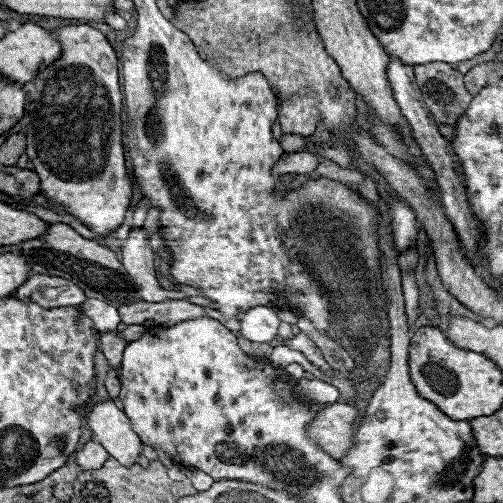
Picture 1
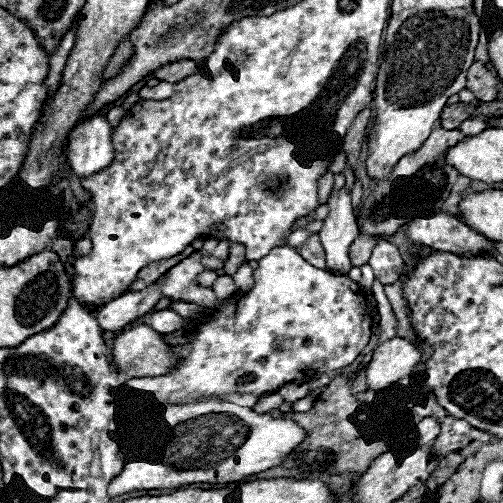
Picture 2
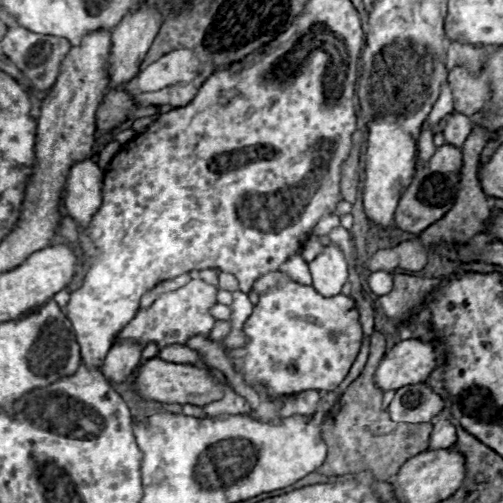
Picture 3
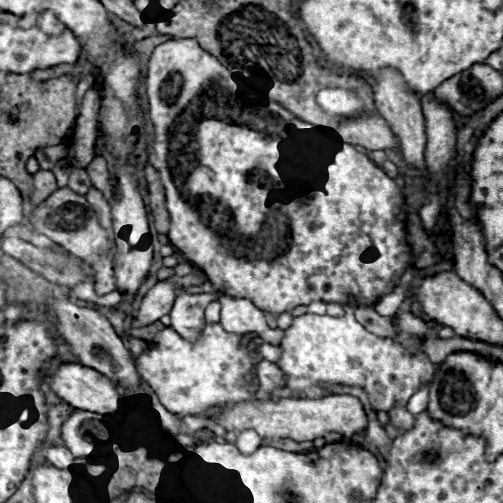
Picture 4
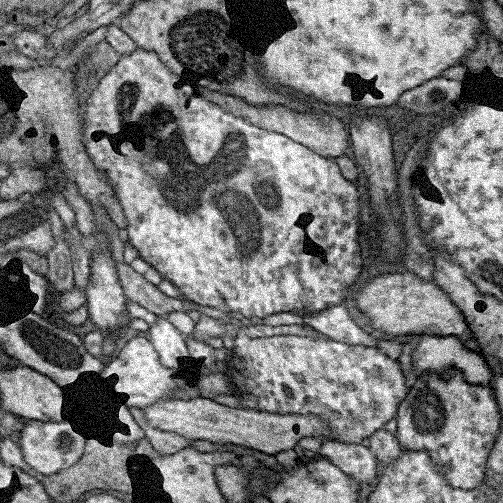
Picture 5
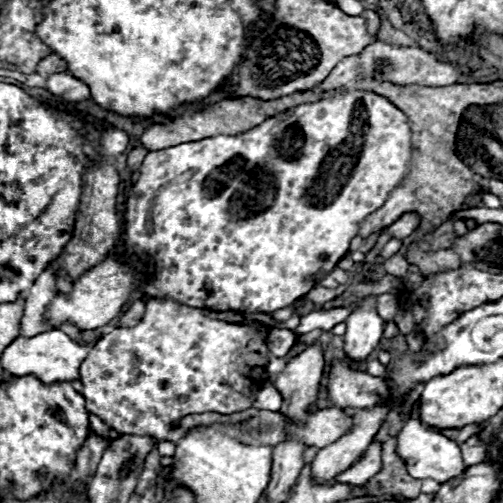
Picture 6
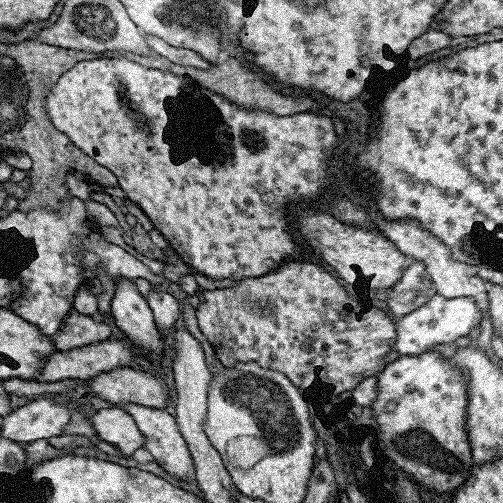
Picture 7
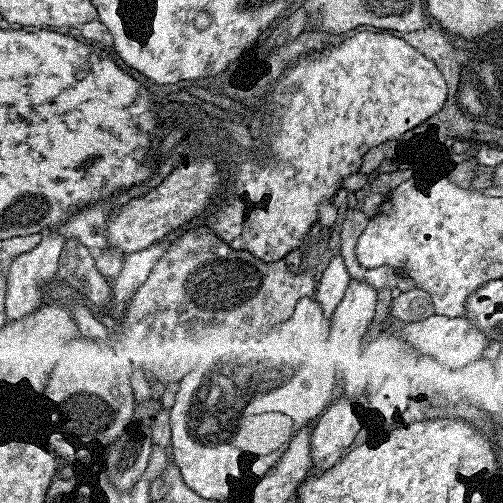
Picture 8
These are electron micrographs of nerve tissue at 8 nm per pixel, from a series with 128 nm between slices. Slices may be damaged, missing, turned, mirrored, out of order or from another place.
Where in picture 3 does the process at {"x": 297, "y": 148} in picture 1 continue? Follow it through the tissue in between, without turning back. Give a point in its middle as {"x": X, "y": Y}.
{"x": 119, "y": 106}

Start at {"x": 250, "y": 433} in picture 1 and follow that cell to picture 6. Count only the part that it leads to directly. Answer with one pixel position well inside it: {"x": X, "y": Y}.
{"x": 347, "y": 388}

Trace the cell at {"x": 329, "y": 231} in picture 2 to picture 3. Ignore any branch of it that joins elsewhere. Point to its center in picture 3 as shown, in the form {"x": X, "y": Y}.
{"x": 330, "y": 270}

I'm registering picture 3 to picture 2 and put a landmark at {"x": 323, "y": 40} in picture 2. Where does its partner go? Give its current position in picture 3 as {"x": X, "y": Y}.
{"x": 294, "y": 69}

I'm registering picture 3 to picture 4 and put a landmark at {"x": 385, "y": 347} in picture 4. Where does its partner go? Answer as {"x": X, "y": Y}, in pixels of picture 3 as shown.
{"x": 130, "y": 312}

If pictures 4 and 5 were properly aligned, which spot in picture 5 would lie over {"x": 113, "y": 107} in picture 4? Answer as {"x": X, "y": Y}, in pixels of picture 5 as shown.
{"x": 79, "y": 112}

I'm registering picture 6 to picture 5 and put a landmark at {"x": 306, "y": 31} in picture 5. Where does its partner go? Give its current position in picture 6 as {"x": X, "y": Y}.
{"x": 171, "y": 31}

